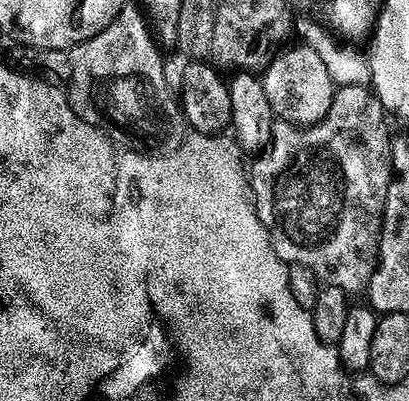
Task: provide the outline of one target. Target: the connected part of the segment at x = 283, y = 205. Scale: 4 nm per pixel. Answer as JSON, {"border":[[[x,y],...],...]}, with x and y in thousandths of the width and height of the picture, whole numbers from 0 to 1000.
{"border":[[[824,214],[814,227],[814,257],[809,259],[809,269],[800,279],[800,289],[790,297],[790,302],[775,307],[775,312],[763,319],[707,319],[699,322],[707,327],[702,327],[689,344],[687,337],[670,342],[663,362],[655,367],[653,382],[645,387],[650,394],[631,409],[628,426],[623,426],[621,434],[614,434],[614,481],[619,489],[619,506],[628,521],[633,549],[648,561],[653,579],[663,589],[663,608],[672,618],[672,628],[680,633],[680,638],[685,638],[687,646],[702,658],[760,668],[760,678],[770,678],[775,696],[792,706],[792,711],[826,713],[829,718],[839,718],[844,731],[856,738],[870,736],[870,723],[873,731],[890,726],[897,711],[897,698],[912,686],[912,668],[922,661],[922,603],[932,596],[932,546],[941,539],[941,491],[949,484],[951,456],[956,451],[956,342],[951,344],[951,324],[946,317],[941,317],[941,294],[946,297],[944,277],[932,272],[929,249],[922,247],[919,234],[912,232],[902,214]]]}

